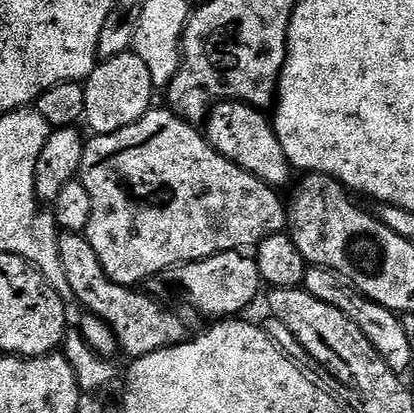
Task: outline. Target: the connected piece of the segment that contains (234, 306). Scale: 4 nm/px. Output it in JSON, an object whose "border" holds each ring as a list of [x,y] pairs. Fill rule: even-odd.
{"border":[[[236,251],[218,253],[206,257],[203,261],[190,261],[177,265],[174,269],[166,269],[158,277],[152,277],[146,282],[145,289],[156,301],[178,307],[180,310],[188,309],[199,317],[231,319],[242,314],[239,313],[242,309],[247,309],[254,303],[255,296],[258,295],[259,289],[261,290],[261,282],[254,256]]]}

